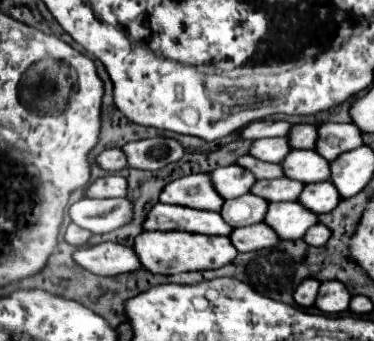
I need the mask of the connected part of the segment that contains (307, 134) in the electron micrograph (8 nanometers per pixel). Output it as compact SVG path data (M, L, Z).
M296 124L288 134L292 148L314 148L318 140L318 126L314 124Z

